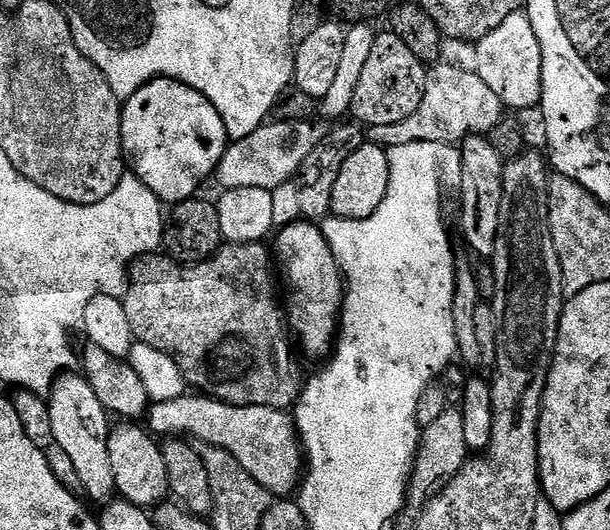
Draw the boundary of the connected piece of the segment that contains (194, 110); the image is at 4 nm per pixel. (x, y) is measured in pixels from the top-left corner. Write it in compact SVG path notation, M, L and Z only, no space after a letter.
M161 78L152 80L137 90L130 99L123 101L120 114L122 146L131 175L137 176L145 186L165 205L175 206L183 200L193 199L204 184L204 179L211 177L228 147L228 131L224 129L218 110L198 90L186 86L177 80Z

